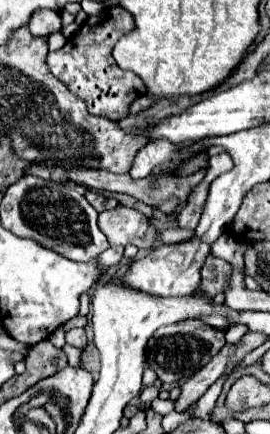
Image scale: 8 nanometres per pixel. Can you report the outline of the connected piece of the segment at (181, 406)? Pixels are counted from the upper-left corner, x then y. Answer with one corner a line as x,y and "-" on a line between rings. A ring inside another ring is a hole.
227,343
217,355
211,357
211,361
205,367
201,367
189,381
181,385
183,393
177,399
177,411
185,411
191,403
201,399
201,395
225,373
227,363
231,361
237,349
239,349
239,343

